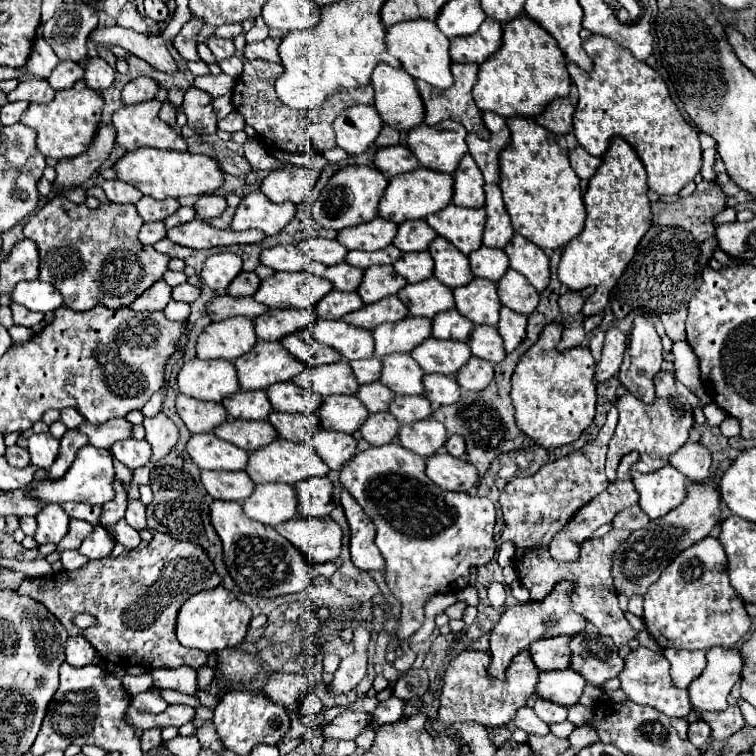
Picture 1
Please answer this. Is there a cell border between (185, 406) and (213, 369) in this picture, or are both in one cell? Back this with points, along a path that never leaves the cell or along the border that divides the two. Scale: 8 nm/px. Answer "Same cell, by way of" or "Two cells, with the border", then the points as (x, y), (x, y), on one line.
Two cells, with the border (179, 393), (185, 394), (186, 396), (191, 396), (192, 398), (197, 398), (198, 400), (222, 403)

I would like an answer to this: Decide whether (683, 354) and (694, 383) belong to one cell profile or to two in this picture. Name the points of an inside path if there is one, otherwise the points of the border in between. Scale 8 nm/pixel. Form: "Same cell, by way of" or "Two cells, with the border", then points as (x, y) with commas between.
Same cell, by way of (686, 369)

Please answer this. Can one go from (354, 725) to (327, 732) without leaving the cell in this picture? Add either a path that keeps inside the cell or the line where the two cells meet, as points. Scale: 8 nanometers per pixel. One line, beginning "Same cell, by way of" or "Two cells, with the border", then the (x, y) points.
Same cell, by way of (341, 730)

